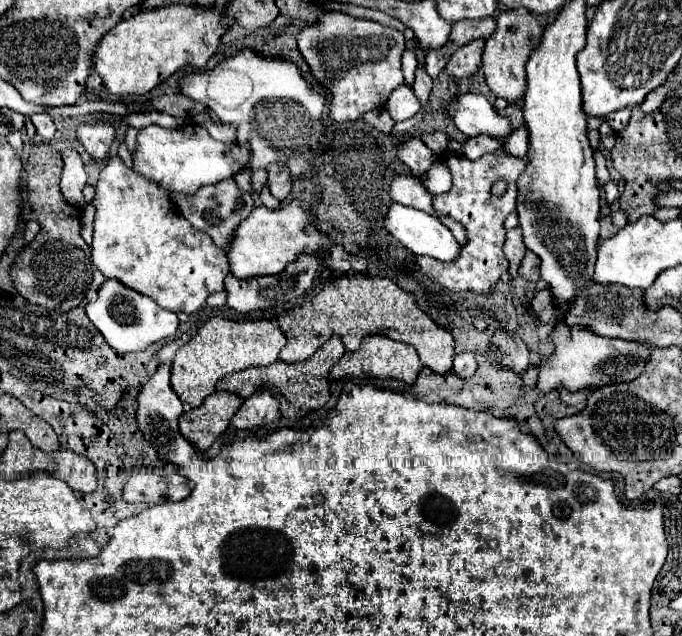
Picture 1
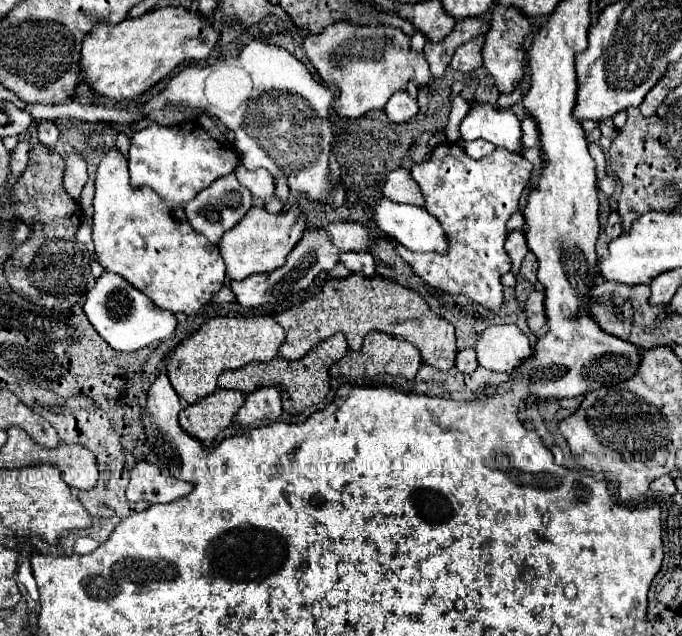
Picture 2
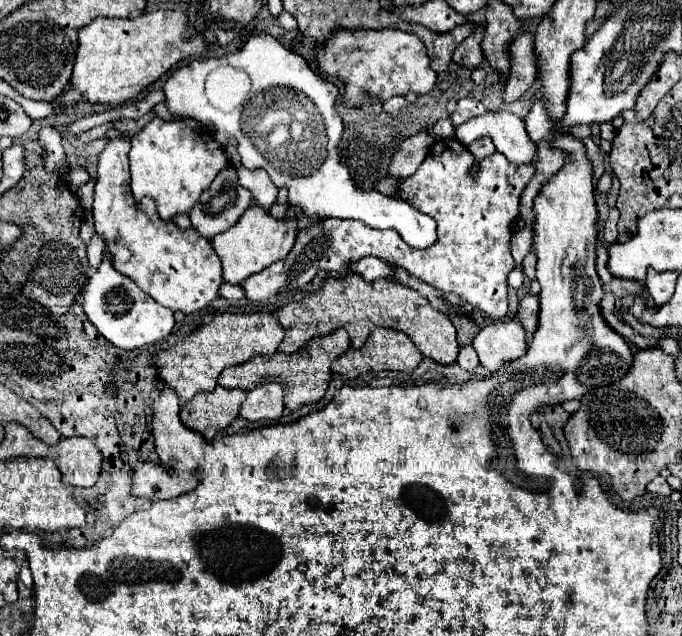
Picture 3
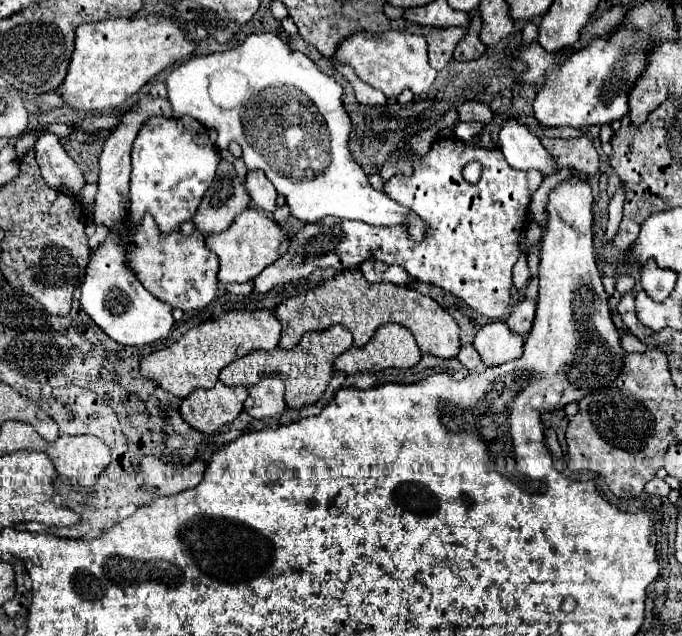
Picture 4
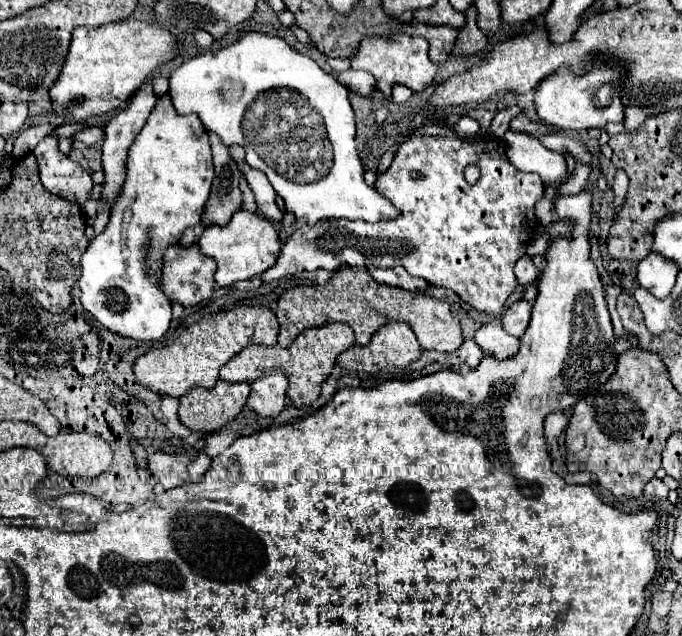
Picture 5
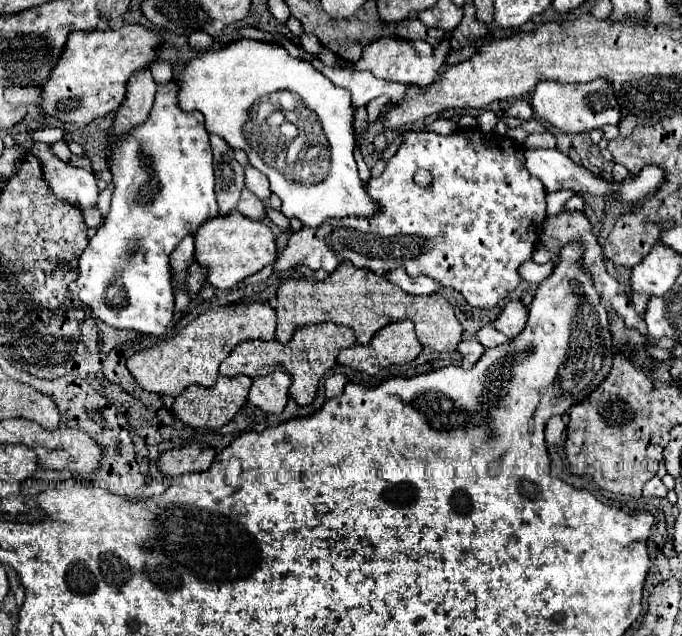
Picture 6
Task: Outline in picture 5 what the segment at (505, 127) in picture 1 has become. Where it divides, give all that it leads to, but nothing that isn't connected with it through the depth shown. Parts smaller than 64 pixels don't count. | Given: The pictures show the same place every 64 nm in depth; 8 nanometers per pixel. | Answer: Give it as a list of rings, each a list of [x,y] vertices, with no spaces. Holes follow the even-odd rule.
[[[462,116],[462,118],[458,120],[458,124],[454,126],[454,130],[456,130],[456,134],[458,134],[460,138],[466,138],[474,136],[480,130],[480,125],[473,118]],[[508,130],[504,136],[508,160],[522,172],[534,172],[542,182],[554,184],[564,182],[566,178],[566,160],[562,154],[544,148],[534,136],[518,130]]]

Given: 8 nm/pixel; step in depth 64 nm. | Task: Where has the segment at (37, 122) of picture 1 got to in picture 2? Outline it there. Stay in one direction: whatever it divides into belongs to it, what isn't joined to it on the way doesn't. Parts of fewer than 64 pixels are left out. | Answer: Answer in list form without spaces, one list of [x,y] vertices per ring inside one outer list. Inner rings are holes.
[[[42,120],[42,122],[38,122],[38,140],[44,144],[44,146],[48,146],[48,148],[54,148],[54,144],[56,144],[56,140],[58,140],[58,128],[56,128],[56,124],[52,122],[52,120]]]

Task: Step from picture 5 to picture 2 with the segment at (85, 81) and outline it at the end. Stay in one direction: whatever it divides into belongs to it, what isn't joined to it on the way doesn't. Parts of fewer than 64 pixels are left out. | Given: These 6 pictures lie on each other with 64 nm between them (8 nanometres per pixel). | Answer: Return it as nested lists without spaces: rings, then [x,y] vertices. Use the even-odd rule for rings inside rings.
[[[162,6],[140,18],[126,18],[116,26],[98,24],[82,46],[82,74],[98,96],[110,100],[138,98],[184,62],[204,62],[214,50],[220,32],[198,12],[182,6]]]

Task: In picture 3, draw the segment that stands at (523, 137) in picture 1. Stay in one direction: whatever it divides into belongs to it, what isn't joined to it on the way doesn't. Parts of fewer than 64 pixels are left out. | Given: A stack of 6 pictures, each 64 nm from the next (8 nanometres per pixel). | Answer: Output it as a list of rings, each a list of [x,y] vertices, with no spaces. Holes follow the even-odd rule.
[[[534,102],[532,110],[524,118],[524,124],[526,124],[526,130],[528,130],[528,138],[532,138],[532,142],[540,142],[540,140],[548,138],[552,126],[556,126],[548,118],[548,114],[544,110],[544,104],[540,104],[540,102]]]

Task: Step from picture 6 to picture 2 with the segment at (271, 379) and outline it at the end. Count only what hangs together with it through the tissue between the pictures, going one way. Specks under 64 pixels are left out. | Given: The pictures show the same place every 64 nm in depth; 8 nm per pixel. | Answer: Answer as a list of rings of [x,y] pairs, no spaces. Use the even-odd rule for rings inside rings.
[[[266,386],[246,396],[244,406],[236,414],[236,422],[248,426],[258,420],[278,420],[280,414],[282,414],[280,390],[274,386]]]

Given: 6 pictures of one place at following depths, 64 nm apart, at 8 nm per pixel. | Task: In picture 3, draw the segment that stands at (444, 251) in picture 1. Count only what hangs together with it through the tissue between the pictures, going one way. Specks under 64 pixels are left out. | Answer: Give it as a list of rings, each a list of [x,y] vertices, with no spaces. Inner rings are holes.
[[[262,34],[252,36],[244,50],[230,54],[226,58],[210,58],[210,60],[194,60],[192,64],[178,68],[164,84],[164,102],[168,110],[180,118],[194,118],[202,124],[216,126],[216,142],[222,146],[228,138],[236,138],[238,154],[242,164],[248,170],[264,168],[272,182],[282,188],[286,186],[290,192],[290,204],[300,206],[308,216],[334,216],[334,218],[352,218],[368,224],[378,230],[396,230],[400,238],[416,248],[424,250],[436,242],[436,220],[428,214],[422,214],[414,206],[404,200],[394,200],[376,190],[360,190],[352,180],[350,170],[340,162],[338,142],[342,138],[342,118],[336,110],[338,88],[310,70],[308,62],[290,50],[286,50],[276,38]],[[228,64],[230,68],[220,68]],[[212,76],[212,82],[206,82]]]

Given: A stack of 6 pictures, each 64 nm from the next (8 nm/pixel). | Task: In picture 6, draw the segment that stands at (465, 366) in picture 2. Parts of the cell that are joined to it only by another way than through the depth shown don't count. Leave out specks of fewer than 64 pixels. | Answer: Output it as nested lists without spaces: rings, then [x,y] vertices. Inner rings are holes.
[[[466,338],[460,342],[458,352],[462,354],[462,358],[466,358],[470,364],[476,364],[480,360],[480,356],[484,354],[484,346],[476,340],[476,338]]]

